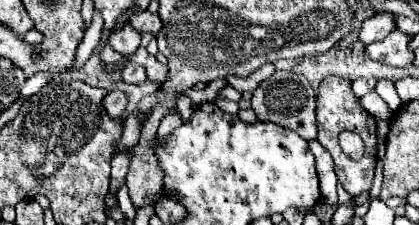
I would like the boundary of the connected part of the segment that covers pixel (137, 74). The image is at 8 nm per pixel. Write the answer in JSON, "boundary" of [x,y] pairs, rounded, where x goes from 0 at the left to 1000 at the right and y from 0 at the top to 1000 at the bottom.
{"boundary":[[[301,284],[296,311],[291,311],[291,347],[296,364],[310,364],[310,373],[334,373],[348,356],[348,311],[344,293],[329,293],[329,284]]]}

